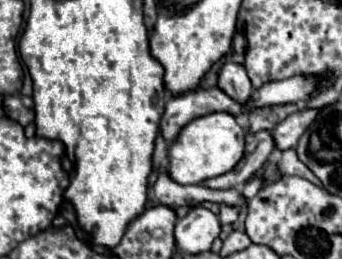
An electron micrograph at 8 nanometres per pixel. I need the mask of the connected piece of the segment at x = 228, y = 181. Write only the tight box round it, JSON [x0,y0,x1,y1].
[204,129,276,189]

